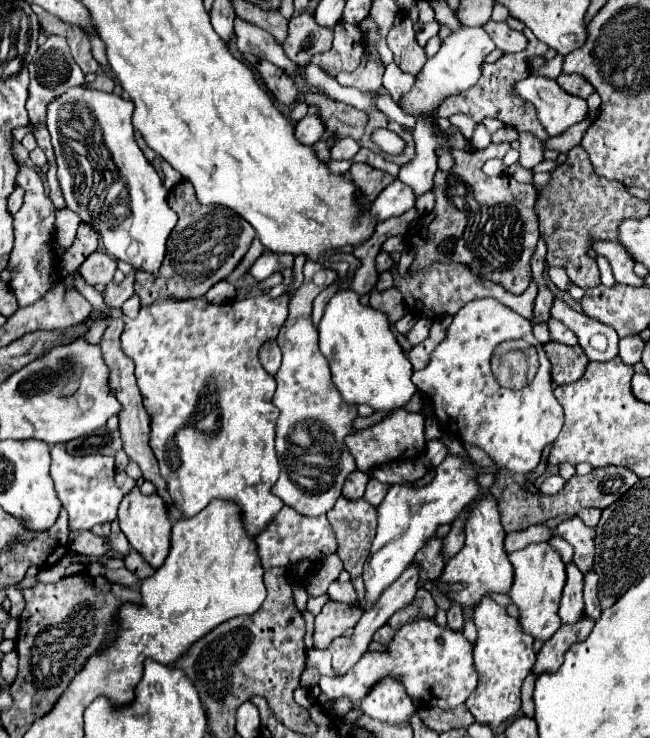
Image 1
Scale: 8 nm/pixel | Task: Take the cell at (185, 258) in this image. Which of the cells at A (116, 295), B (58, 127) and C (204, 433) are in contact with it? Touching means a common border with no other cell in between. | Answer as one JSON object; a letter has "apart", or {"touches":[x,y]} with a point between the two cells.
{"A":{"touches":[133,282]},"B":{"touches":[166,241]},"C":{"touches":[173,299]}}

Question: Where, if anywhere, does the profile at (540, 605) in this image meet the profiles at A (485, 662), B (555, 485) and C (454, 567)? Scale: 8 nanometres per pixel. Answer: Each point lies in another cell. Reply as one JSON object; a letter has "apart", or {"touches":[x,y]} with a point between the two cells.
{"A":{"touches":[524,631]},"B":"apart","C":{"touches":[512,573]}}

